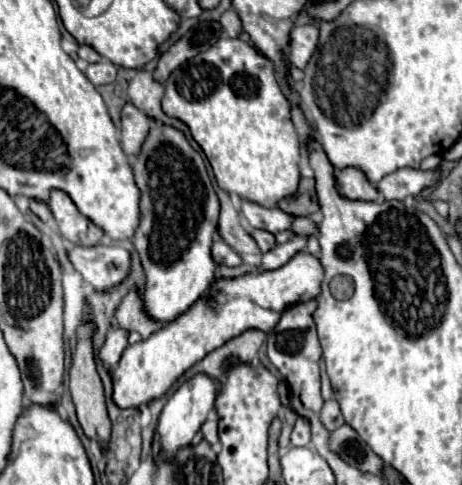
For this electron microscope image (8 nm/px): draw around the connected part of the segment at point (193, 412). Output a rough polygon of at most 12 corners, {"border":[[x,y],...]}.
{"border":[[197,374],[161,410],[161,456],[191,444],[217,396]]}

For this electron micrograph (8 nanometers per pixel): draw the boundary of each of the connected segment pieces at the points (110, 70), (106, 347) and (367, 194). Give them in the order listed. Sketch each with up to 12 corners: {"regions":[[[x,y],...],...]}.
{"regions":[[[109,60],[89,64],[85,74],[95,86],[115,82]],[[109,330],[99,350],[105,368],[115,368],[127,346],[127,330]],[[357,168],[337,172],[337,190],[349,200],[377,202],[379,192]]]}

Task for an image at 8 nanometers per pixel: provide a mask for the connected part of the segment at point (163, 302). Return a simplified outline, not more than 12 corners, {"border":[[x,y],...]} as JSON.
{"border":[[155,124],[135,158],[143,312],[167,324],[215,280],[219,200]]}

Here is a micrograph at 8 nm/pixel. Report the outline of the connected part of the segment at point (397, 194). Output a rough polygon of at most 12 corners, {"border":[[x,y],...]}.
{"border":[[403,168],[377,182],[385,200],[417,196],[437,170]]}

